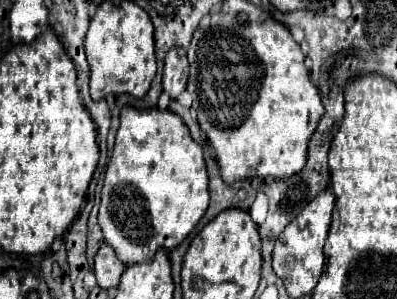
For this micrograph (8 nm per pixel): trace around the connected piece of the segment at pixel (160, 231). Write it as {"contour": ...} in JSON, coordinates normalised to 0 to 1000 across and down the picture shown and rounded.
{"contour":[[[305,365],[305,411],[290,458],[290,492],[280,538],[264,572],[264,612],[254,632],[249,686],[249,753],[259,766],[264,813],[280,819],[295,860],[315,880],[380,873],[401,826],[446,826],[501,746],[526,692],[521,639],[521,565],[511,532],[511,498],[481,465],[481,445],[461,398],[436,371],[406,365]]]}

